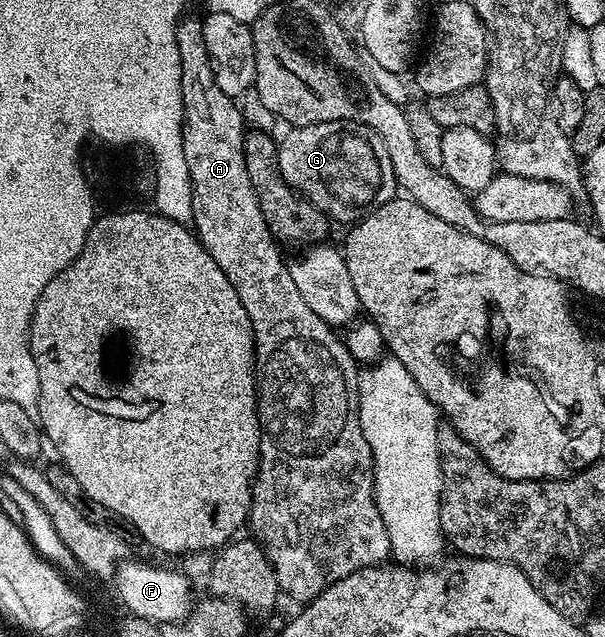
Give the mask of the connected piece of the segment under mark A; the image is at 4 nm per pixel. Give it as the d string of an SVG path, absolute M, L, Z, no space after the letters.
M182 17L177 24L177 43L179 44L179 60L181 61L181 99L183 100L183 120L181 121L181 135L183 136L183 157L187 160L187 172L191 176L193 189L193 221L192 229L197 238L207 248L211 260L223 268L223 276L231 280L235 292L239 292L239 300L243 300L243 308L247 308L247 316L251 316L253 329L253 351L257 357L257 419L261 425L261 455L257 465L257 477L253 480L253 503L249 509L247 519L248 529L253 529L256 541L265 547L265 555L273 566L278 591L289 598L294 598L297 604L309 602L315 596L323 593L335 580L347 576L356 570L368 566L380 566L388 563L391 558L391 540L387 536L387 528L383 524L383 516L379 516L379 508L375 500L375 476L373 475L373 453L371 444L363 436L363 428L357 411L357 380L359 364L351 356L340 337L336 338L334 327L328 326L299 296L299 288L295 288L295 280L291 280L286 259L281 259L282 247L272 232L267 228L265 217L261 211L259 200L255 196L255 188L251 188L251 180L247 176L245 163L245 136L247 127L241 119L238 103L226 96L215 84L215 76L211 72L211 64L207 56L207 44L203 44L202 19Z

